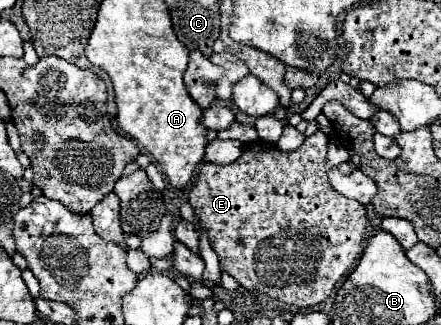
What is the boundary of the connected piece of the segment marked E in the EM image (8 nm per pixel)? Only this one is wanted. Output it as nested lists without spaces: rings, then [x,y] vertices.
[[[316,132],[306,138],[296,152],[278,152],[274,144],[256,140],[244,144],[240,158],[232,164],[200,164],[198,178],[188,192],[188,202],[194,208],[198,226],[208,232],[208,240],[220,258],[220,268],[234,276],[240,286],[260,290],[298,308],[314,308],[326,300],[336,282],[348,276],[358,264],[364,252],[366,210],[356,200],[348,200],[334,192],[328,184],[326,148],[328,136]]]

